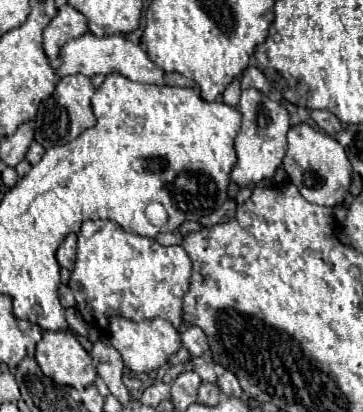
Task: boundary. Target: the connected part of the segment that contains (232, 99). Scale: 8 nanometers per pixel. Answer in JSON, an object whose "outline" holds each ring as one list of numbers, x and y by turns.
{"outline":[[239,78,233,80,233,84,229,84,229,88,223,92,223,102,229,106,237,106,239,104,239,96,241,96,241,88,239,88]]}

